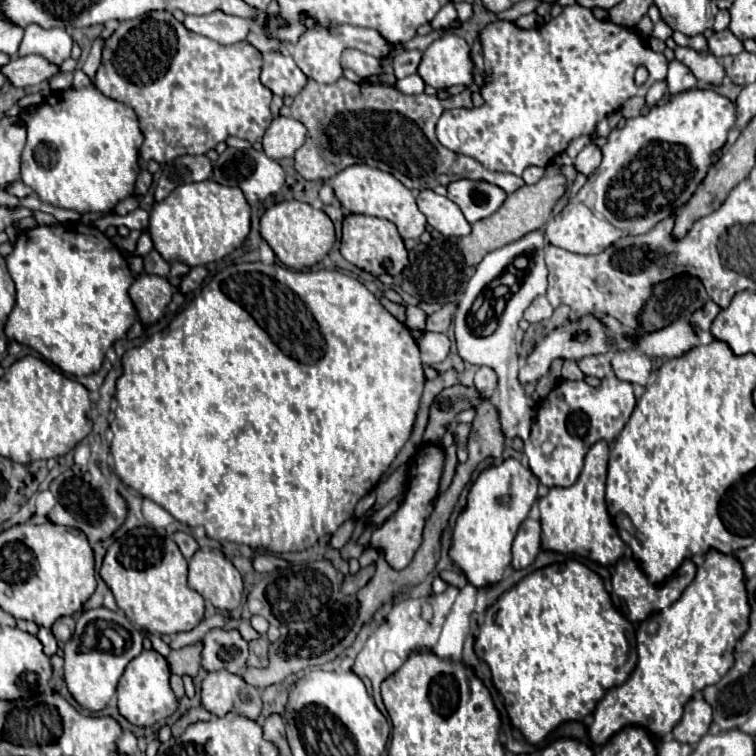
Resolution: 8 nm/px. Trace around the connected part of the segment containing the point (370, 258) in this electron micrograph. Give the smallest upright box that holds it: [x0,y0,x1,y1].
[340,214,408,276]

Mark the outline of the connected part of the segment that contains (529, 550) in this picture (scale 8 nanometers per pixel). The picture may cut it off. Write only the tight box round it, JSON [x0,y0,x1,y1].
[512,518,540,570]

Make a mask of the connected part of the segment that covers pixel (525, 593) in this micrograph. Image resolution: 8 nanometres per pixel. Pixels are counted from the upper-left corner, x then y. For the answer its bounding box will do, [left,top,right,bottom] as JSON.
[474,560,636,744]

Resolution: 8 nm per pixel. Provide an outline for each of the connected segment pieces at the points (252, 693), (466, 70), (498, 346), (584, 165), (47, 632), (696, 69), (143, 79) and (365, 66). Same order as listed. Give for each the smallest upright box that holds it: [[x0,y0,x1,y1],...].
[[202,670,262,720],[418,34,474,90],[454,230,548,441],[574,144,602,176],[38,628,58,656],[674,46,726,86],[94,12,272,164],[342,48,384,78]]

